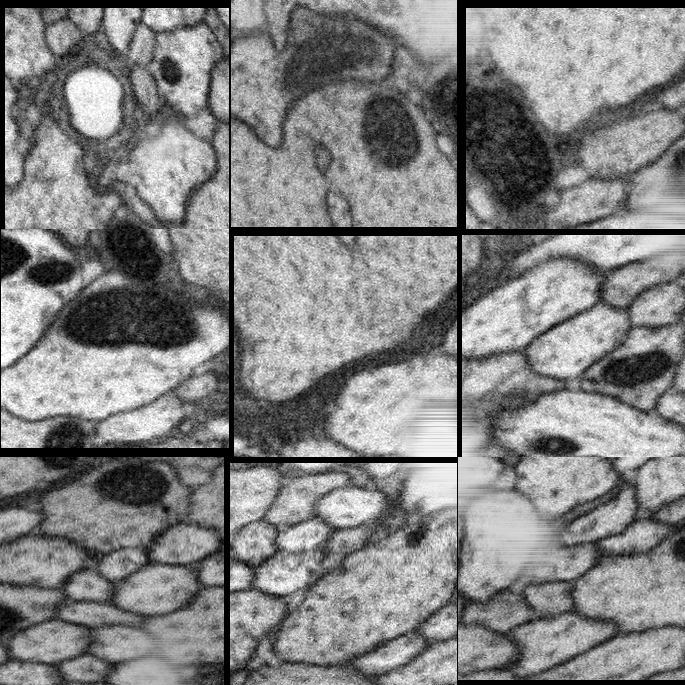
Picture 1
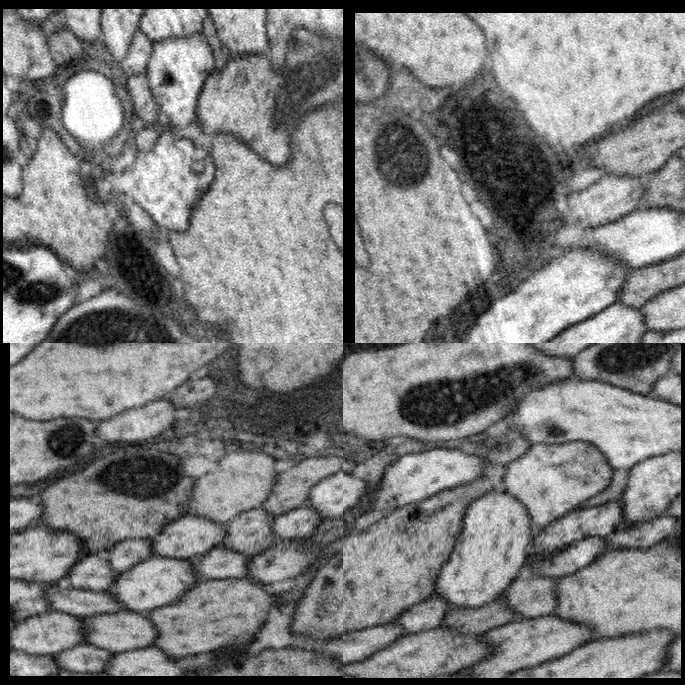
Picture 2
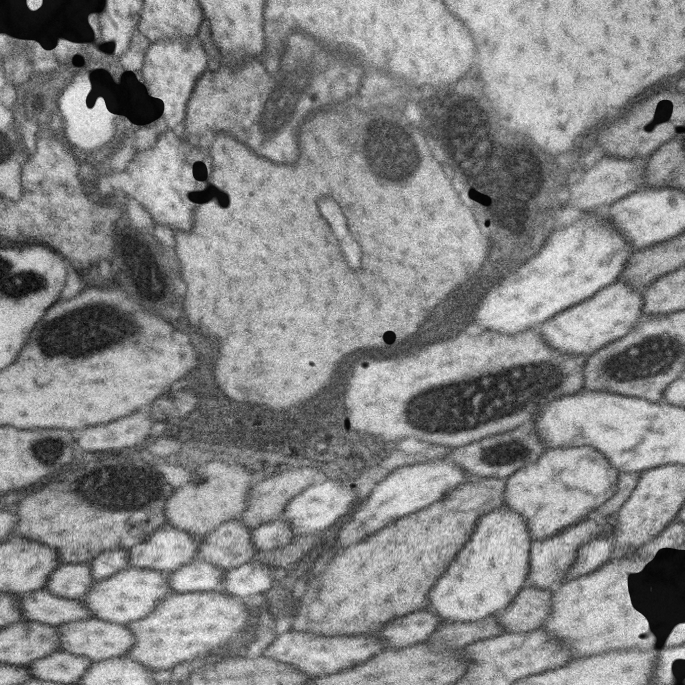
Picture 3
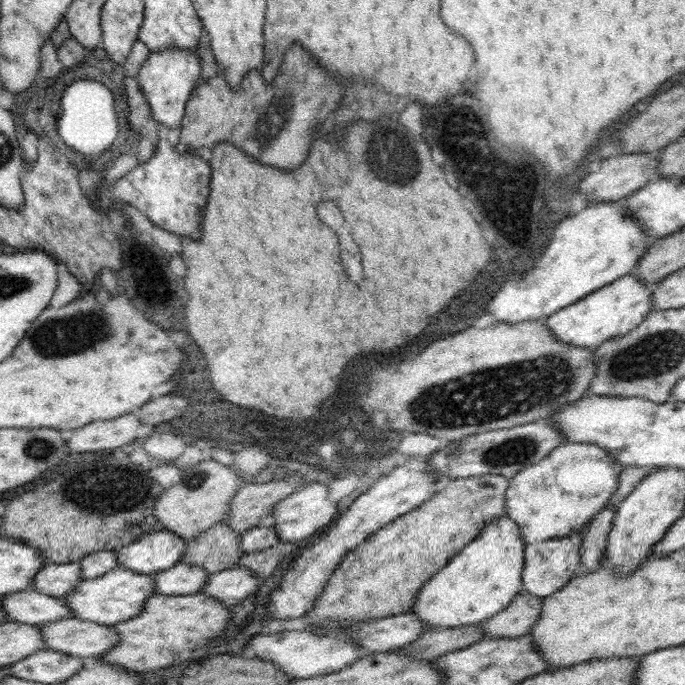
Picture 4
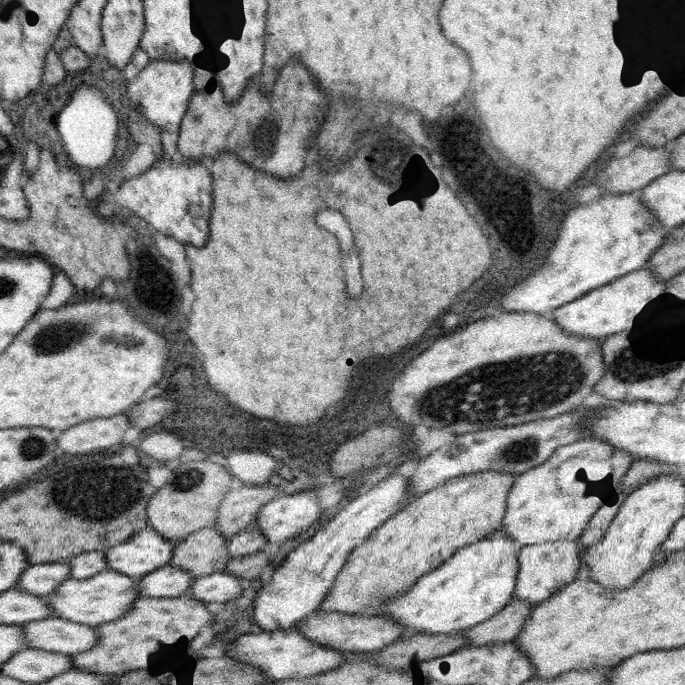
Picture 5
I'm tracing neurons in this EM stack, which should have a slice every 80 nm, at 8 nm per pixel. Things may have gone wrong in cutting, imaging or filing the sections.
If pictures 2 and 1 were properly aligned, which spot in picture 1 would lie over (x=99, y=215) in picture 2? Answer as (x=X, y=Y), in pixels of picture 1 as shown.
(x=102, y=213)

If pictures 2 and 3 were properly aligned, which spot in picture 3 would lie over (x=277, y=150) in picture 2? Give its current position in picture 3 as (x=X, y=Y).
(x=275, y=141)

